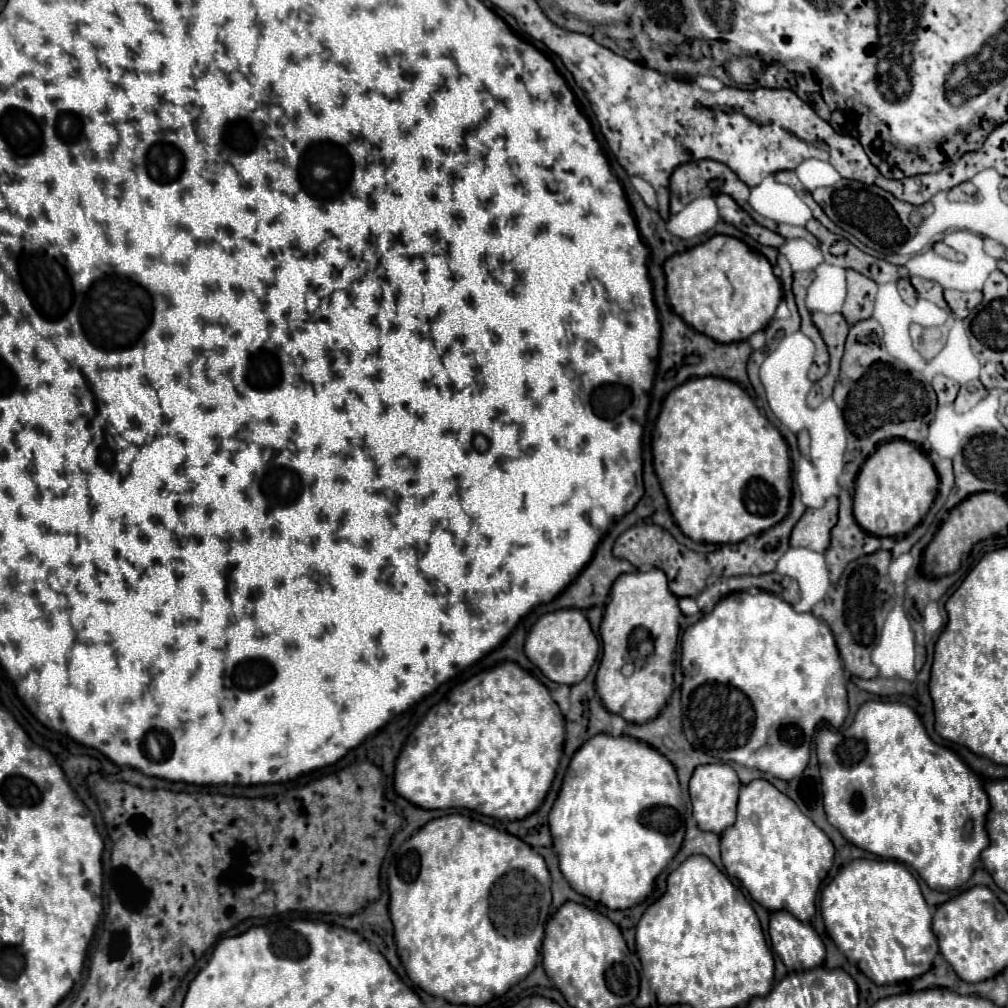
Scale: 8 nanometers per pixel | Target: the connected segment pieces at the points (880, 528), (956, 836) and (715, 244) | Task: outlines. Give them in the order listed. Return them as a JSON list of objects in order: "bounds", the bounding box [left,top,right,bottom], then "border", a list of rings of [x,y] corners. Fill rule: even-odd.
[{"bounds":[853,439,937,537],"border":[[[895,439],[877,447],[863,463],[853,495],[853,515],[861,529],[875,537],[905,537],[929,511],[937,495],[937,471],[913,443]]]},{"bounds":[815,701,989,893],"border":[[[865,701],[847,729],[819,729],[815,747],[827,821],[847,841],[877,857],[911,865],[935,891],[947,893],[969,881],[981,851],[989,845],[985,831],[989,797],[979,775],[955,751],[929,739],[921,717],[909,705],[899,701]],[[967,821],[973,823],[969,835],[965,833]]]},{"bounds":[665,235,781,345],"border":[[[715,235],[705,243],[699,243],[683,253],[673,255],[665,263],[667,275],[667,297],[673,311],[697,333],[705,333],[713,341],[727,345],[749,339],[749,335],[761,331],[771,321],[779,301],[781,301],[781,283],[773,273],[767,257],[751,251],[743,241],[729,235]]]}]

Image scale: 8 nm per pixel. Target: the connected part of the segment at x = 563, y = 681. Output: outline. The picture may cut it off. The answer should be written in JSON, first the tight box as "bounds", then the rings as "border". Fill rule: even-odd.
{"bounds":[525,609,599,685],"border":[[[559,609],[543,615],[531,629],[525,641],[525,655],[535,663],[547,679],[559,685],[575,685],[585,679],[599,653],[599,643],[589,627],[589,621],[579,609]]]}

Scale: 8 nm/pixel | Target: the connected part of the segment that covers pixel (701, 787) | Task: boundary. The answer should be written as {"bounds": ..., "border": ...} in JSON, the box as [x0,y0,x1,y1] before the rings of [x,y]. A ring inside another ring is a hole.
{"bounds":[689,763,741,835],"border":[[[725,763],[701,765],[695,769],[689,781],[689,795],[691,795],[691,805],[693,805],[693,819],[697,821],[701,831],[721,835],[729,825],[733,825],[739,789],[741,789],[741,781],[737,773]]]}

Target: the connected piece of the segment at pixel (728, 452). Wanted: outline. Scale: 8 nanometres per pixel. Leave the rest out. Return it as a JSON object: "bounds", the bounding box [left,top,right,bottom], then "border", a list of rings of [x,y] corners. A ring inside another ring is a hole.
{"bounds":[653,377,791,543],"border":[[[695,377],[685,381],[685,385],[675,387],[663,401],[661,413],[657,417],[657,427],[655,427],[655,439],[653,439],[653,465],[655,465],[655,473],[661,481],[661,489],[669,501],[669,509],[671,515],[675,519],[675,523],[681,527],[681,531],[691,537],[693,541],[705,541],[705,543],[739,543],[743,539],[747,539],[749,535],[757,535],[767,531],[769,527],[777,525],[779,521],[783,521],[783,517],[789,511],[789,503],[791,503],[791,459],[789,459],[789,449],[785,439],[781,437],[781,433],[759,413],[757,405],[753,403],[753,399],[733,381],[721,379],[721,377]]]}

